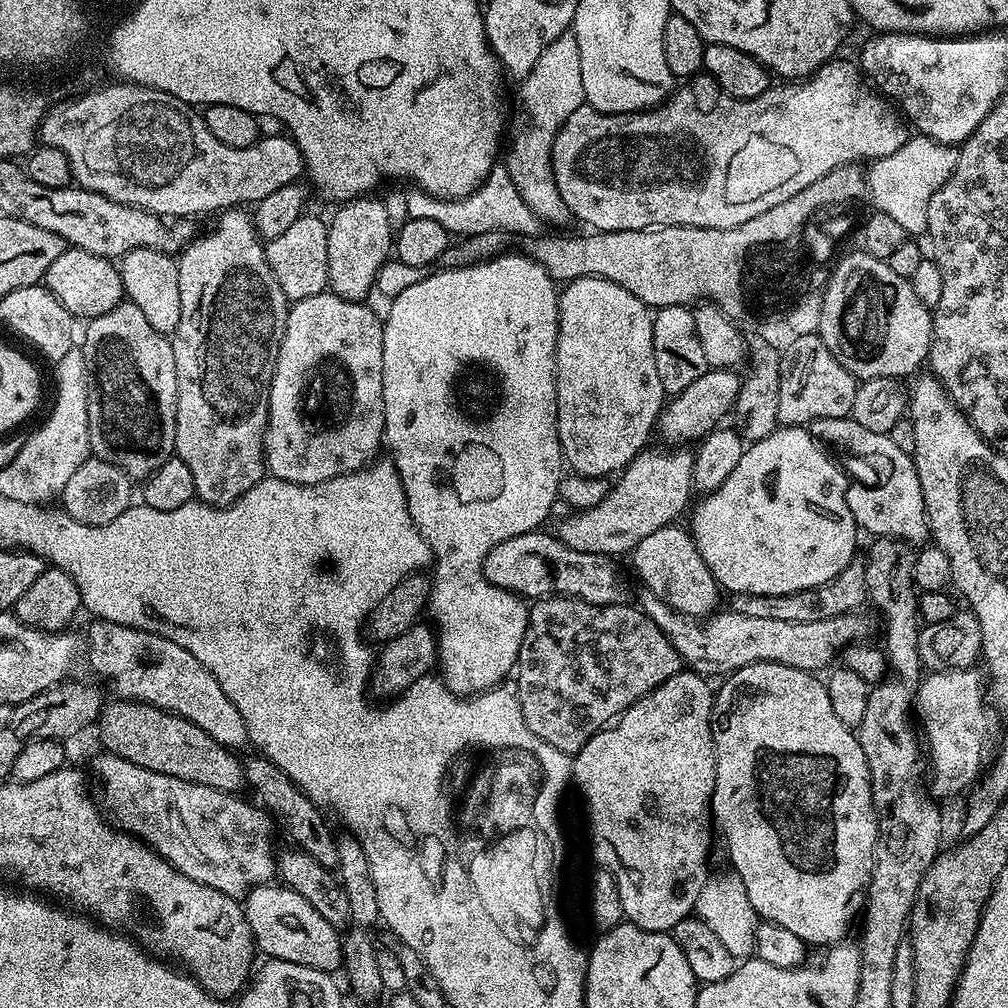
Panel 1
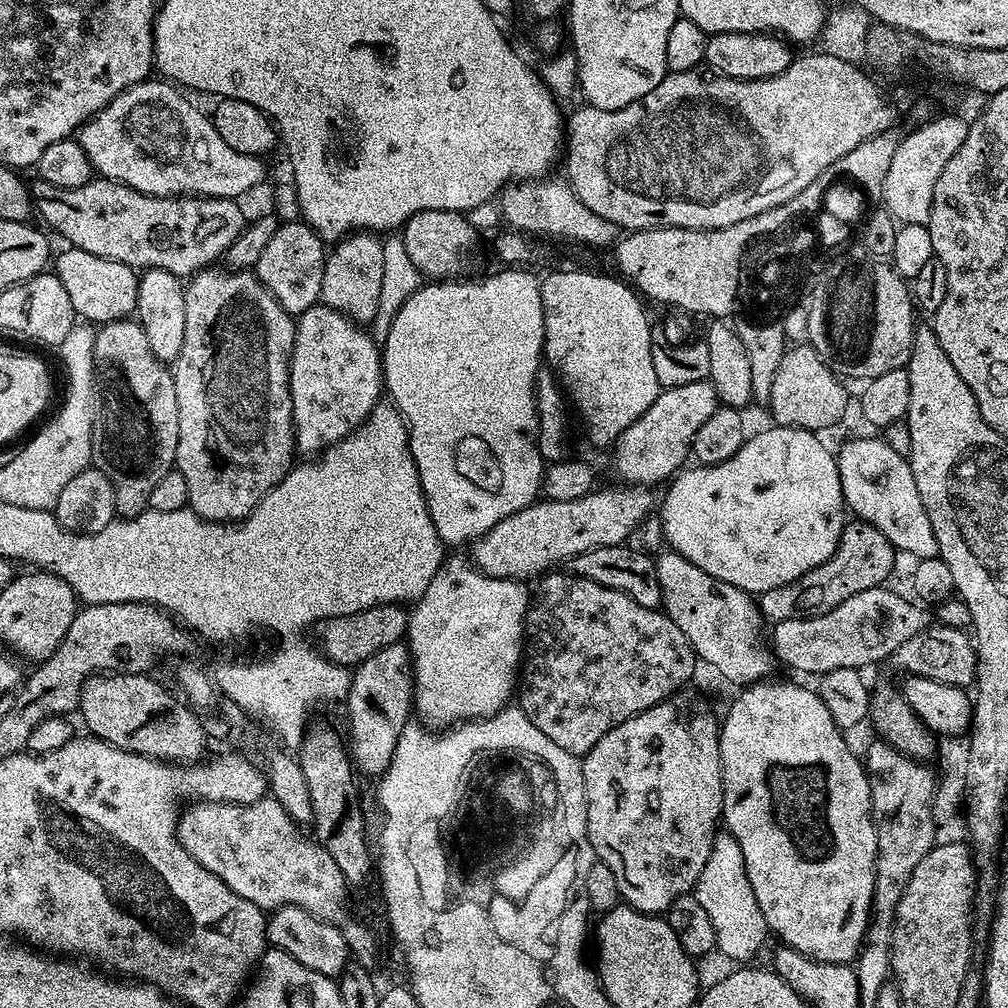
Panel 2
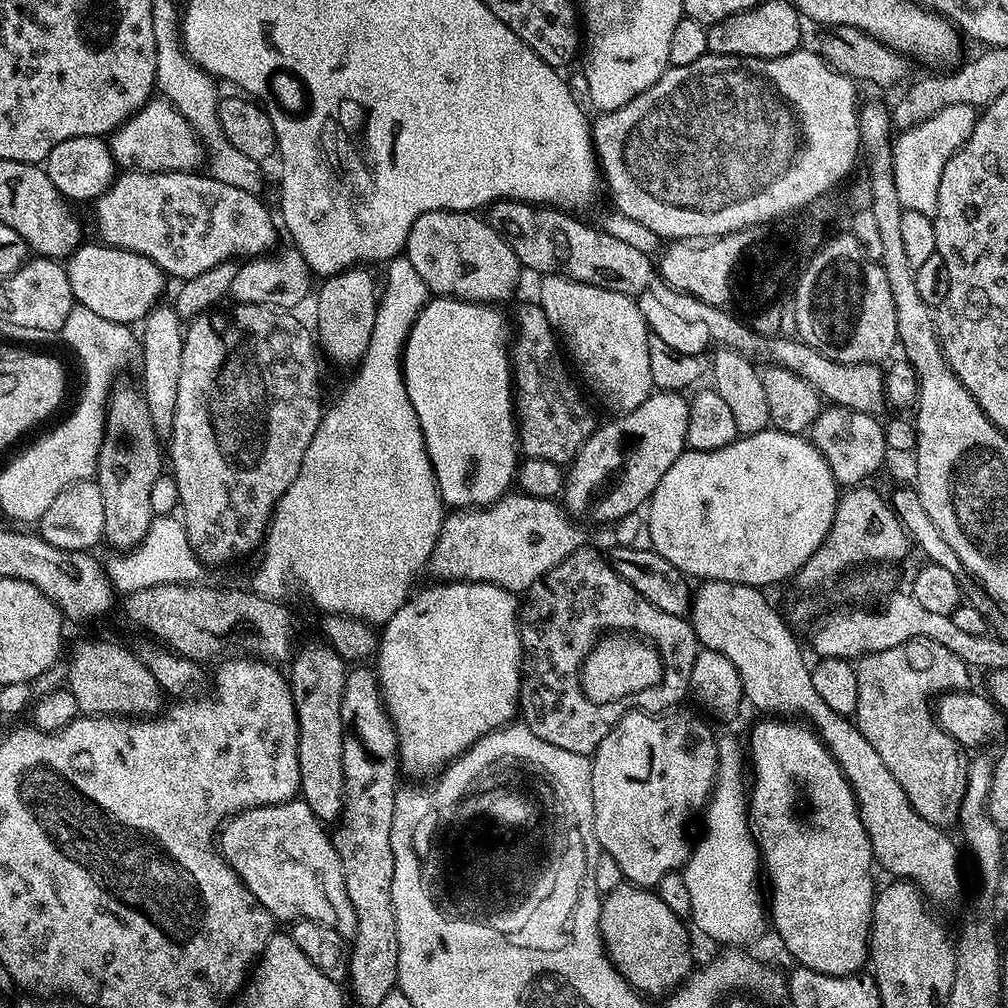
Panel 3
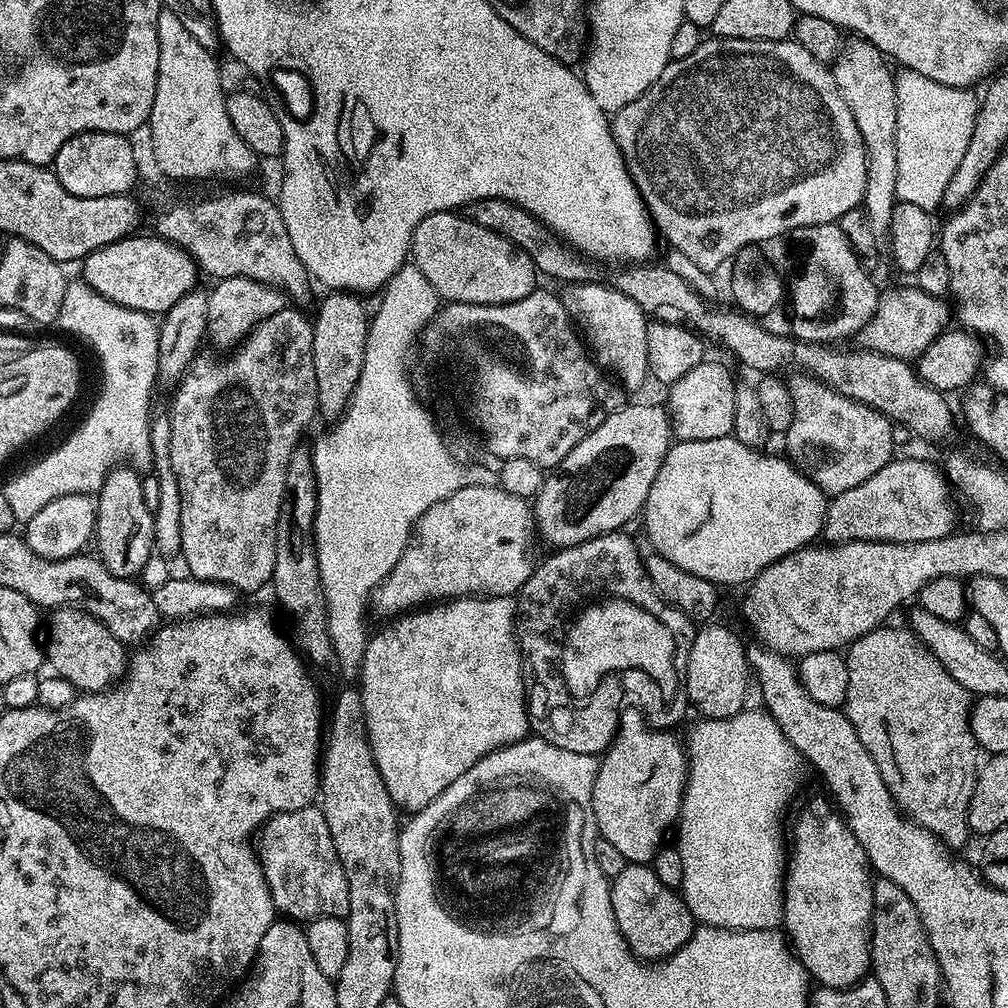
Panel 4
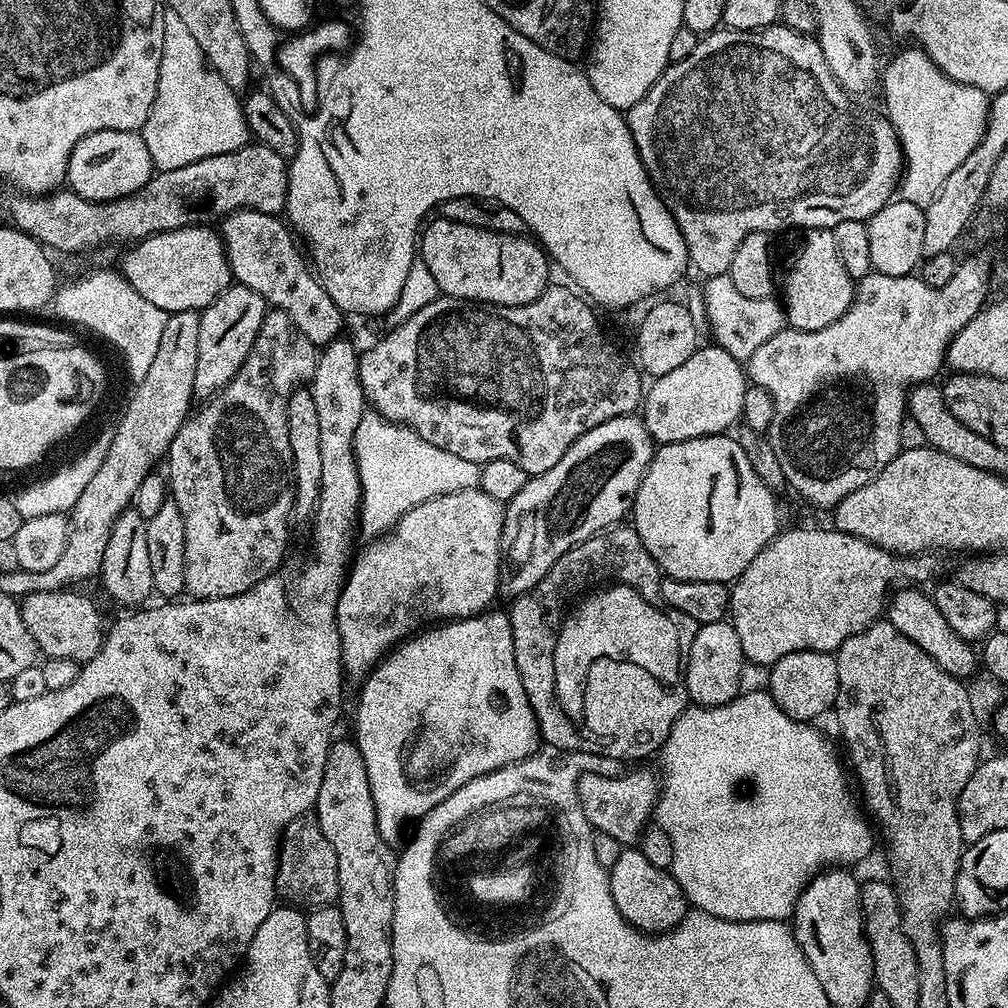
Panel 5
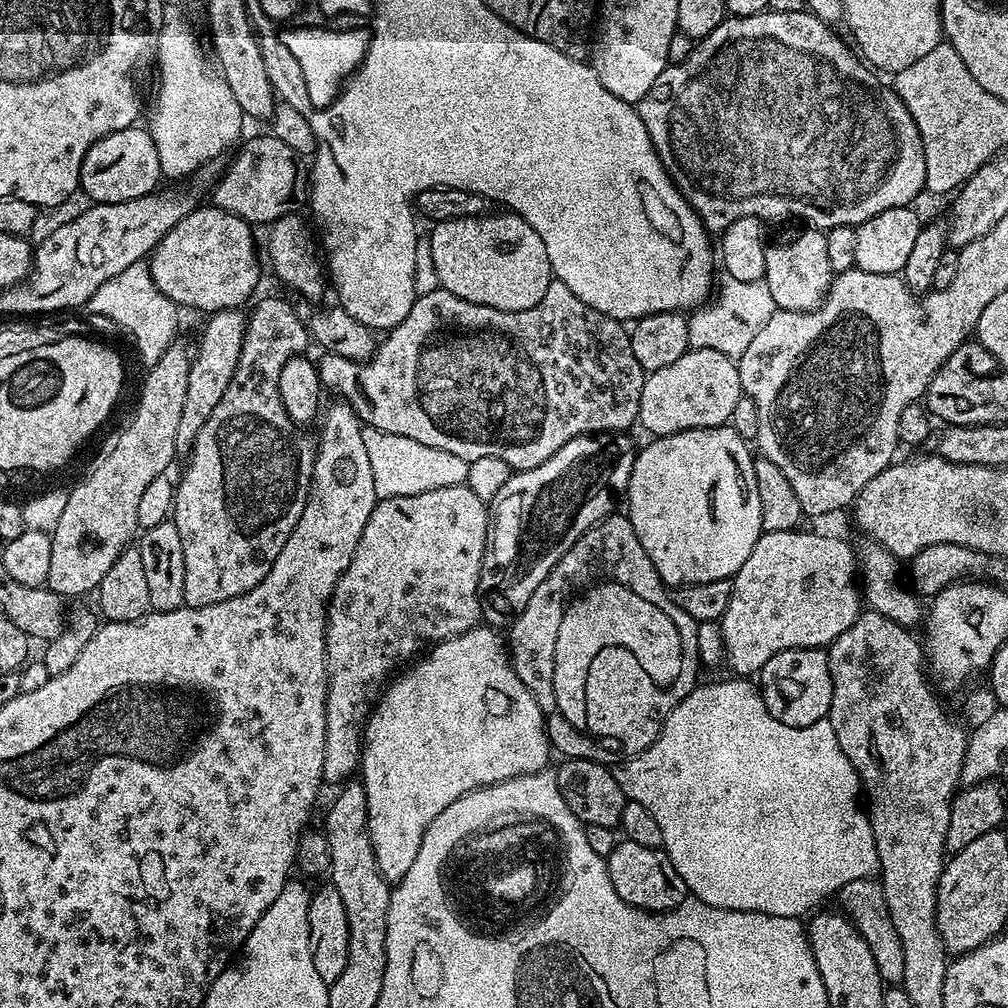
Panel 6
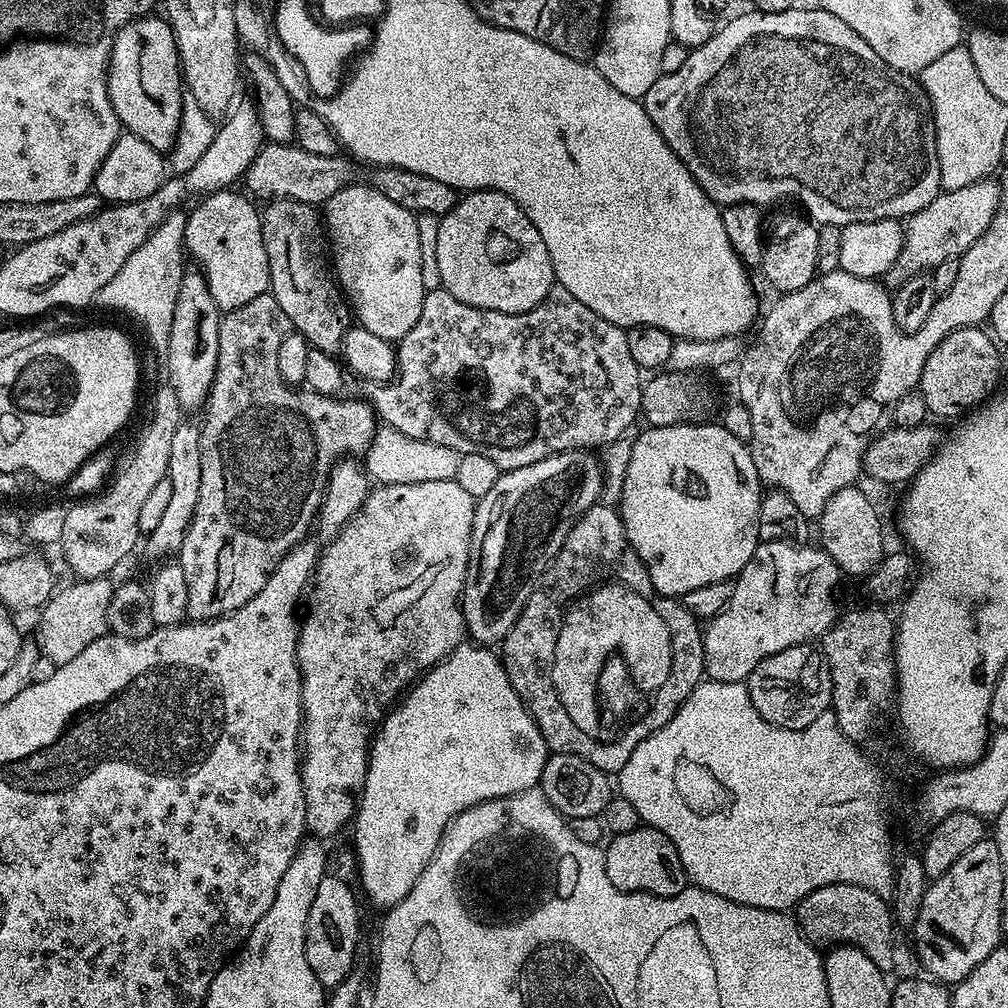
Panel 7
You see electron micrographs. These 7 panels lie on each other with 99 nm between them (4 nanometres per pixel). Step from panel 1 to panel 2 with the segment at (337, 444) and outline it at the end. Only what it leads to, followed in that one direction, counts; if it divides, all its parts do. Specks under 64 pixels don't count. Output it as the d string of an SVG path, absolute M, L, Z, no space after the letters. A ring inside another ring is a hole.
M323 302L300 313L288 366L296 451L312 458L360 427L382 400L382 348L371 331Z

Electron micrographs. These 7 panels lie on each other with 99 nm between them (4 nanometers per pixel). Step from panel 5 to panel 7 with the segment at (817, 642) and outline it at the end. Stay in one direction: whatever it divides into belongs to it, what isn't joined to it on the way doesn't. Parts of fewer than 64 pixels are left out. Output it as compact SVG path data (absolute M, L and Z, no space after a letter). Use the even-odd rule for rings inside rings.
M784 540L757 544L750 562L746 562L740 575L735 577L730 602L726 602L724 609L713 620L707 621L703 629L704 676L718 682L744 682L754 666L770 654L778 654L778 650L790 646L819 641L832 629L838 615L836 583L839 580L842 580L840 567L819 546L788 544Z

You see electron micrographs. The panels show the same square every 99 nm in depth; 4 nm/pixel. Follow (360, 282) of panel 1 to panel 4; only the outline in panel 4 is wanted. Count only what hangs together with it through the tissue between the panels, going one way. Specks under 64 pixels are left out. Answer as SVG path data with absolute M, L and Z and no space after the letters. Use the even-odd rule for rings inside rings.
M335 290L327 295L312 320L312 359L314 378L318 378L319 415L332 422L343 416L348 398L358 382L358 374L362 374L370 312L364 309L359 295Z

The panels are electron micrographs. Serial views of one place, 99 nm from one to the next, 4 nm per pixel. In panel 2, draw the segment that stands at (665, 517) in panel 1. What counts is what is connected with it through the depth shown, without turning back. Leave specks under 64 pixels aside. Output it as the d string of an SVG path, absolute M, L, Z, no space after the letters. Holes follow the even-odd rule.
M619 486L620 488L604 488L593 490L582 498L574 498L574 502L558 502L547 498L537 499L535 504L526 506L510 518L498 522L484 536L471 541L470 559L479 571L485 576L496 576L499 580L515 580L517 582L527 581L527 576L539 577L549 570L555 569L565 560L571 561L583 552L589 552L591 548L602 546L614 546L624 544L627 536L643 522L652 508L652 496L647 487L644 486Z

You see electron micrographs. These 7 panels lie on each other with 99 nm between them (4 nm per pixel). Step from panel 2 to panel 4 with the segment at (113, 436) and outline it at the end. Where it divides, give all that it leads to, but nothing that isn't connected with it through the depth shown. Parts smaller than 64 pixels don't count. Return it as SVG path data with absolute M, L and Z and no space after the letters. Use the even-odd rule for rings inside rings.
M117 466L108 473L104 485L95 497L96 530L94 548L98 558L118 578L127 580L139 577L139 572L154 556L154 518L153 508L146 506L146 494L142 494L142 476L135 467Z

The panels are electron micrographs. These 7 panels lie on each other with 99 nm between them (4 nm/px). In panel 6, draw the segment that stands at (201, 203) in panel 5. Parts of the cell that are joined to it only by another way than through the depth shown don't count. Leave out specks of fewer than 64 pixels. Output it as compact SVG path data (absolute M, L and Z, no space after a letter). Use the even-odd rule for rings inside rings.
M273 134L267 136L252 136L236 152L236 157L221 171L218 179L211 185L211 203L223 212L234 214L242 218L247 224L259 226L271 226L284 215L290 215L297 211L299 204L307 205L310 200L310 176L302 165L301 157L290 146L286 146L281 138Z

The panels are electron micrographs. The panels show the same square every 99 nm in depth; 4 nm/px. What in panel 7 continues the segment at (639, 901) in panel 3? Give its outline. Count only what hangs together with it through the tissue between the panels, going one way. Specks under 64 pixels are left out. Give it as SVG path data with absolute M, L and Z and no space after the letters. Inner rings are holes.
M641 826L626 834L615 834L603 849L606 878L623 892L649 892L655 896L676 896L689 887L688 875L684 872L682 858L674 850L674 842L664 832L651 826Z

